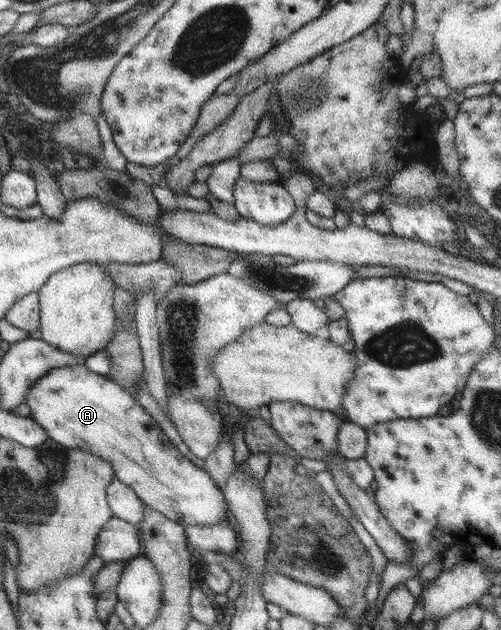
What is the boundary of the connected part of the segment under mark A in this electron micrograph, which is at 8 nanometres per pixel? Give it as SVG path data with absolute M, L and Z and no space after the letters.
M68 366L62 368L55 368L50 370L46 376L42 376L35 381L28 388L27 396L25 397L25 403L28 405L31 411L31 418L47 433L47 437L58 445L62 445L67 449L78 449L84 452L90 452L102 460L106 460L113 471L113 477L116 478L120 483L127 485L136 494L136 497L146 507L161 513L164 517L175 521L181 526L194 525L194 524L208 524L214 525L217 521L226 520L227 502L220 489L217 489L216 485L210 476L201 468L196 467L186 457L182 456L176 447L170 443L166 435L160 431L158 425L156 425L154 418L152 418L146 411L140 406L138 401L133 398L132 394L129 394L122 389L121 385L114 383L107 377L97 375L92 371L88 371L85 366Z

